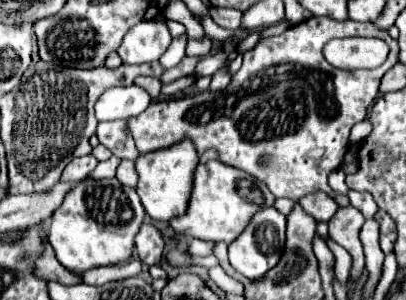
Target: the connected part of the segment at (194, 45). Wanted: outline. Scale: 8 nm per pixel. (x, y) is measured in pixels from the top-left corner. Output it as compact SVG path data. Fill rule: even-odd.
M209 38L205 42L195 42L195 40L187 42L187 56L201 58L201 56L205 56L209 52L211 52L211 40Z

